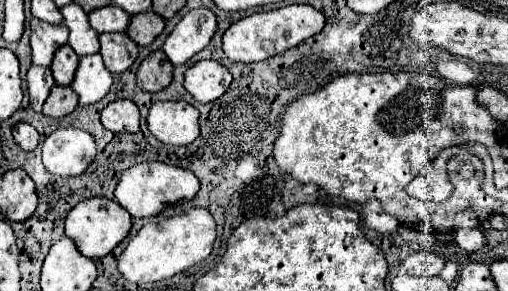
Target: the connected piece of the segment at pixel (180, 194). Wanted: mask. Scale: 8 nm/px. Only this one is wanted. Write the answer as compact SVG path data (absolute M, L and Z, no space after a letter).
M142 162L134 168L128 168L116 186L116 202L124 206L132 218L156 216L162 212L166 204L174 204L178 200L192 200L200 188L198 178L192 172L186 172L178 166L170 166L164 162Z

